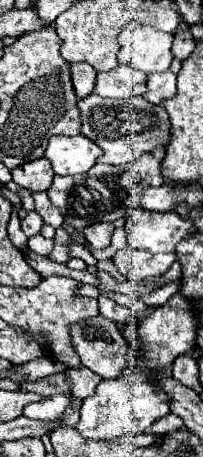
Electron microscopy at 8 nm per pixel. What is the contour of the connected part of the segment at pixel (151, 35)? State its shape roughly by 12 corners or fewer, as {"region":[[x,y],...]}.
{"region":[[126,25],[118,61],[144,73],[172,63],[172,33]]}

